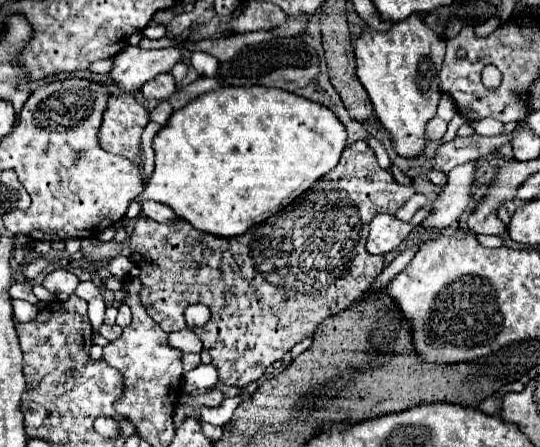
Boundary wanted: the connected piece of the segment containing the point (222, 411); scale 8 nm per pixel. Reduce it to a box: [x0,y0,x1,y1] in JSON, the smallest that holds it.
[200,394,249,427]

